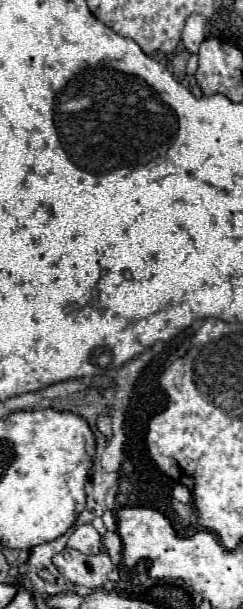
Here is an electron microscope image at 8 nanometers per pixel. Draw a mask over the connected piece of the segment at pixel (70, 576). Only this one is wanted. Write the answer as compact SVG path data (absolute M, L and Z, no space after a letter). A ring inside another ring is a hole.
M64 549L54 555L54 565L58 571L74 585L86 585L90 589L100 589L104 581L118 581L118 567L110 561L106 553L84 555L74 549Z

